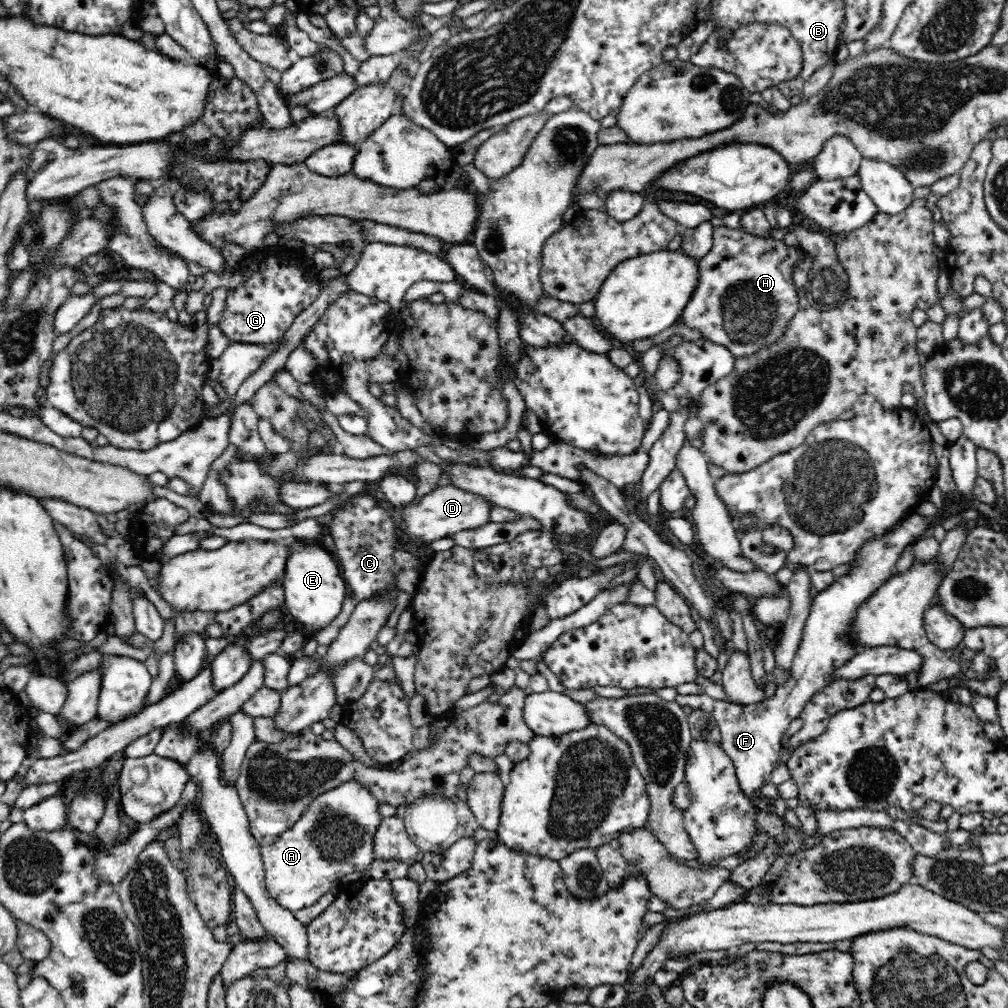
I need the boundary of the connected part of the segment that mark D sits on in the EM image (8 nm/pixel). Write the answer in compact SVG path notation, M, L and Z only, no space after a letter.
M456 485L436 487L418 504L412 502L406 505L399 512L399 520L406 522L410 537L419 538L429 544L438 538L452 537L461 530L474 530L486 526L491 521L490 513L495 506L496 504L486 500L483 496L458 488Z

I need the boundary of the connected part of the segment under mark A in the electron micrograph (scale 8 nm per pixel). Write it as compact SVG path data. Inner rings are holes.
M348 781L327 793L319 794L290 830L285 830L272 844L261 847L265 883L270 896L283 909L302 910L306 906L312 906L320 896L326 894L334 880L366 869L375 860L372 842L378 824L383 819L378 805L372 793L358 781Z

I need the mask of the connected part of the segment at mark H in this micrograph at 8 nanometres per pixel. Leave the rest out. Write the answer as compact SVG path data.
M720 225L720 228L713 230L713 246L699 260L698 282L683 310L685 324L700 330L704 339L725 346L735 356L754 354L760 348L776 342L798 308L790 274L800 258L802 250L798 246L792 248L782 241L750 235L741 230L730 230L725 225Z

